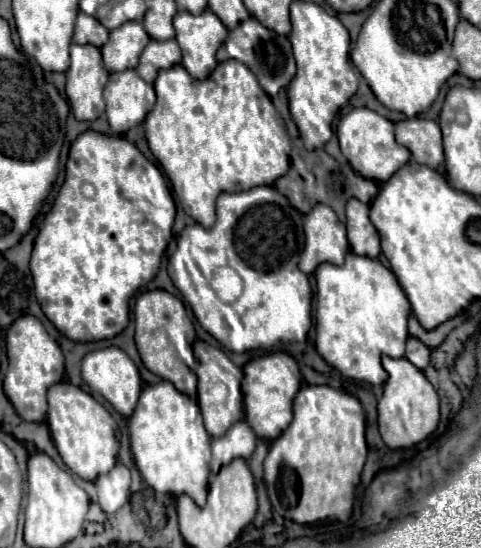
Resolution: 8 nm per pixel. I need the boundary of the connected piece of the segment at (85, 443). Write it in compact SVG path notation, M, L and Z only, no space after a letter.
M58 382L48 390L48 428L64 464L82 480L94 482L116 464L118 438L116 422L108 410L90 394L70 382Z

